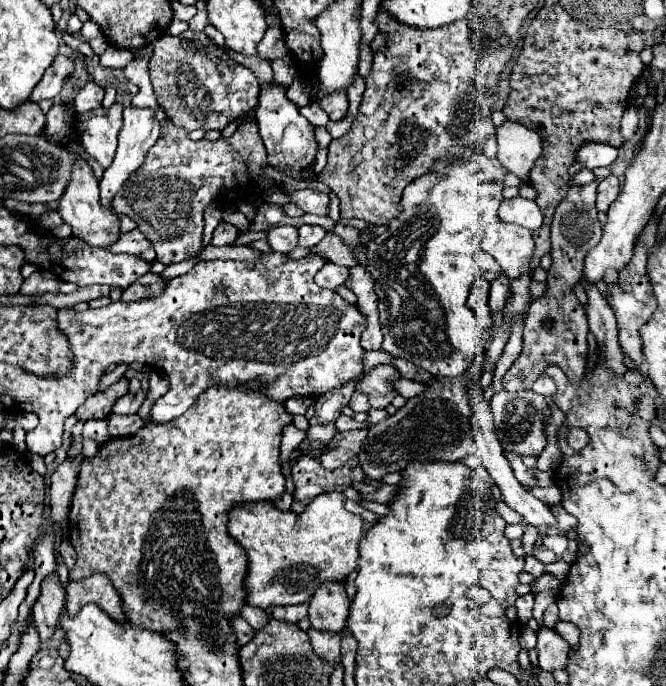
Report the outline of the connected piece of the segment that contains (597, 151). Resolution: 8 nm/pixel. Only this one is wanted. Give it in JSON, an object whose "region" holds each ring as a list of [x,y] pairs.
{"region":[[[587,141],[577,149],[577,155],[575,155],[575,161],[587,169],[609,167],[615,159],[617,159],[617,149],[599,141]]]}

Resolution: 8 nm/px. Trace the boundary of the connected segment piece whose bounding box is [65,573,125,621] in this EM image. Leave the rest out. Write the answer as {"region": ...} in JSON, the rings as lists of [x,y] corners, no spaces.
{"region":[[[95,573],[79,581],[69,581],[65,587],[65,593],[67,593],[65,609],[71,615],[75,615],[87,601],[95,601],[115,621],[125,621],[121,597],[103,573]]]}

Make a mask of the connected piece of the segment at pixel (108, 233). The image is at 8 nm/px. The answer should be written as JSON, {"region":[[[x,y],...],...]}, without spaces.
{"region":[[[79,157],[75,163],[75,173],[71,179],[71,185],[67,187],[65,195],[59,199],[59,215],[63,217],[65,223],[71,225],[73,235],[83,239],[85,243],[93,245],[93,247],[103,247],[107,249],[111,243],[115,243],[121,235],[119,231],[119,217],[101,205],[99,201],[99,187],[97,187],[97,179],[93,177],[89,165]]]}

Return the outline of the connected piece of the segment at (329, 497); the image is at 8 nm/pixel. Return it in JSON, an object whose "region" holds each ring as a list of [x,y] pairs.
{"region":[[[339,491],[323,493],[315,497],[303,513],[295,515],[293,511],[281,511],[269,501],[255,501],[255,503],[243,503],[235,505],[229,511],[227,531],[235,541],[245,549],[247,553],[247,575],[245,575],[245,589],[247,589],[247,605],[269,609],[277,605],[297,605],[307,603],[311,599],[311,593],[315,591],[315,583],[321,581],[343,581],[351,571],[357,567],[357,547],[361,533],[365,533],[367,525],[359,515],[349,513],[345,507],[345,495]]]}

